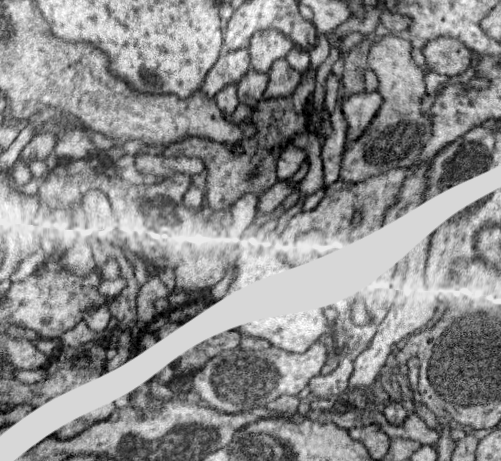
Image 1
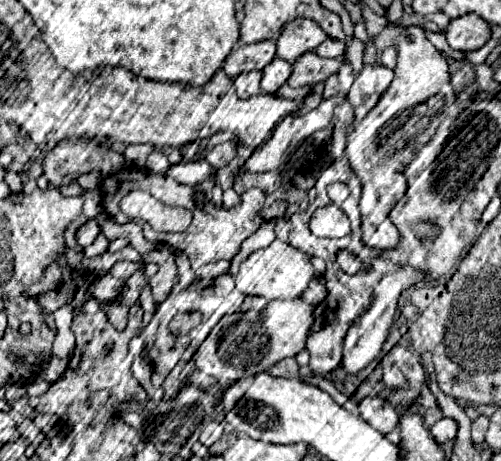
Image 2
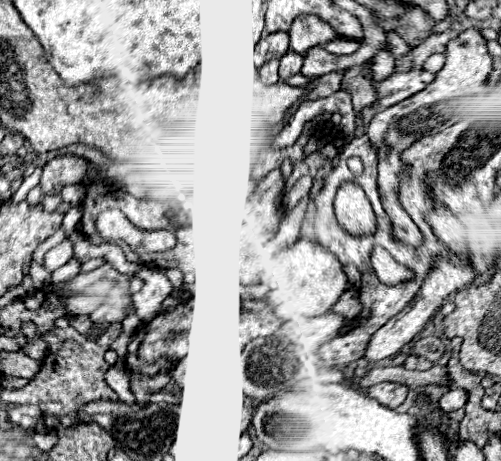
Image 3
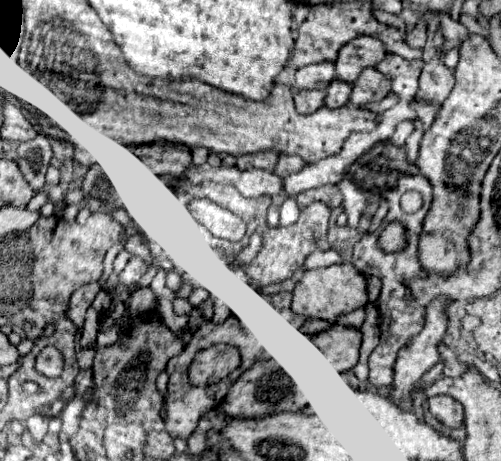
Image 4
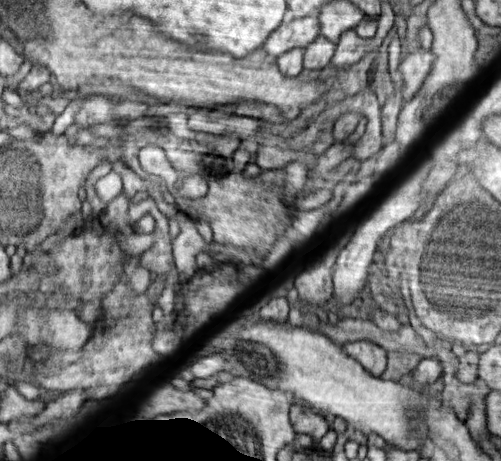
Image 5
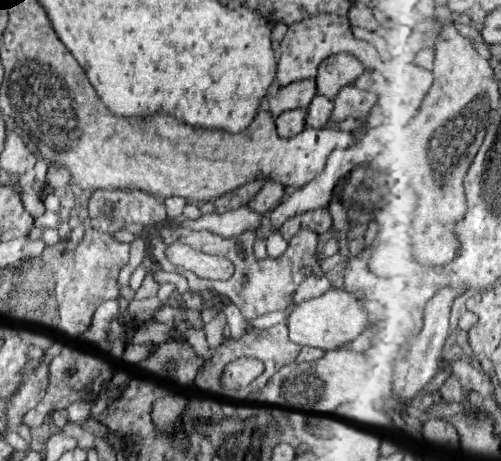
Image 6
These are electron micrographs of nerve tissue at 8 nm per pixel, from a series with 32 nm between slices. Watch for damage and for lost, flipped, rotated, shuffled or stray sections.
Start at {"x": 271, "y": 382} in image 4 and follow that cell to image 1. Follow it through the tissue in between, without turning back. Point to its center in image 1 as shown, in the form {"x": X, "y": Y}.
{"x": 243, "y": 379}

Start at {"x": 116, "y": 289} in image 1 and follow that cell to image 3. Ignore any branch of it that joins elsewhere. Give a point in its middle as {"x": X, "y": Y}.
{"x": 82, "y": 305}

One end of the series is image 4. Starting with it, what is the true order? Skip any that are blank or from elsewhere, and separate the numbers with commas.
4, 6, 2, 3, 5, 1

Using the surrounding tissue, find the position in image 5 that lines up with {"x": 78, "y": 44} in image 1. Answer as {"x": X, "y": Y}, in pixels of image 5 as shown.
{"x": 115, "y": 12}

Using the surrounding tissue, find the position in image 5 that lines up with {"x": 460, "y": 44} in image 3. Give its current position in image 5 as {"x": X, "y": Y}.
{"x": 439, "y": 12}

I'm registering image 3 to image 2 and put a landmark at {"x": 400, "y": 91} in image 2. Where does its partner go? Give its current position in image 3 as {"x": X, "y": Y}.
{"x": 434, "y": 90}

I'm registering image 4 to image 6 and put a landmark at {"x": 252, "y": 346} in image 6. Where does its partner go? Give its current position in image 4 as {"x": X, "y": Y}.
{"x": 234, "y": 335}

